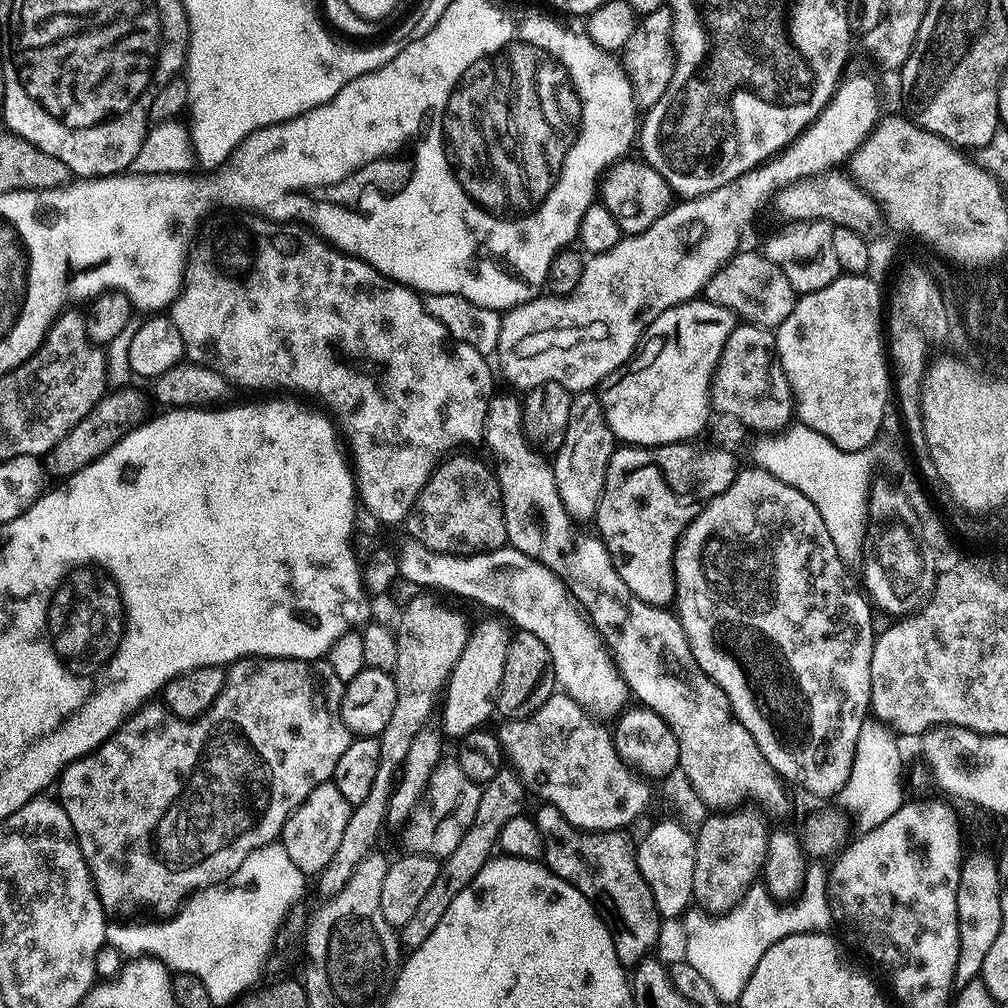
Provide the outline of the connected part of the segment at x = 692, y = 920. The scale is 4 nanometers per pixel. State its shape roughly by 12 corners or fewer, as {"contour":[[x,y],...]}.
{"contour":[[809,875],[793,904],[763,883],[682,917],[683,959],[735,1005],[774,942],[834,924]]}

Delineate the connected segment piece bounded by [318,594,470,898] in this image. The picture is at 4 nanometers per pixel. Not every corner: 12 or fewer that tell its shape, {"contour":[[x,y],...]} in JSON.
{"contour":[[436,594],[394,624],[394,714],[378,774],[353,807],[324,898],[350,882],[386,828],[388,799],[414,738],[433,719],[470,624]]}

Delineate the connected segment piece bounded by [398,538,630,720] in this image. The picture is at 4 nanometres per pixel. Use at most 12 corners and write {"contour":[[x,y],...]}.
{"contour":[[405,540],[401,581],[493,608],[546,646],[563,695],[607,720],[630,694],[555,574],[511,546]]}

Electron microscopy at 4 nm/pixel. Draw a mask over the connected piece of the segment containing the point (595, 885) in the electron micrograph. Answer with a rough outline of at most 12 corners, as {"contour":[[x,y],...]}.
{"contour":[[534,812],[543,863],[594,898],[626,966],[662,917],[623,831]]}

